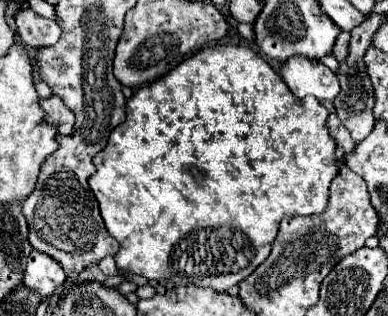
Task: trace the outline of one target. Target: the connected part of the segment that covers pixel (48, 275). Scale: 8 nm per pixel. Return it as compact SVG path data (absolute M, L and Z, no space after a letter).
M31 252L27 258L27 268L25 268L25 284L31 292L39 294L41 298L49 298L59 286L65 282L65 272L63 268L51 260L47 254Z

